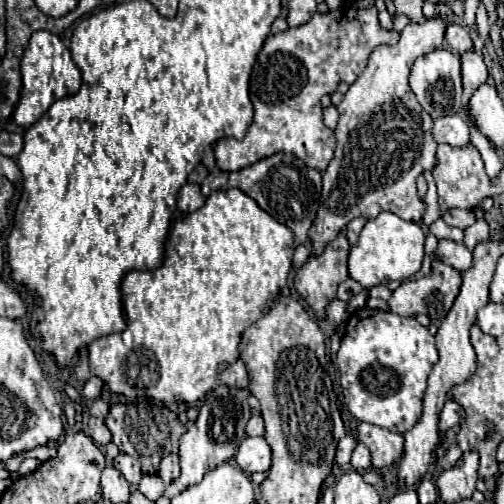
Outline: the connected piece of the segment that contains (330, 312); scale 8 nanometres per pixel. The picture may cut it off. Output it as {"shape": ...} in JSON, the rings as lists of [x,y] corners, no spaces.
{"shape":[[[335,298],[335,300],[327,306],[327,322],[333,324],[333,326],[337,326],[337,324],[341,324],[345,318],[347,318],[345,302],[339,300],[339,298]]]}

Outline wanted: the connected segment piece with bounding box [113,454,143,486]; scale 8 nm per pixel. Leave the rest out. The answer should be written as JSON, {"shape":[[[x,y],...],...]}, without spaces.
{"shape":[[[119,454],[115,460],[113,460],[113,464],[115,464],[115,468],[119,468],[121,470],[121,474],[127,478],[127,482],[131,482],[131,484],[139,484],[141,482],[141,464],[137,462],[137,458],[133,458],[133,456],[127,456],[127,454]]]}

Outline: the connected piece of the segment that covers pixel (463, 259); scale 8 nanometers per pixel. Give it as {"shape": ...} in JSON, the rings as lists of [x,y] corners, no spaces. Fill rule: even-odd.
{"shape":[[[441,240],[437,246],[437,258],[443,260],[445,264],[453,266],[459,272],[467,272],[473,266],[473,256],[471,252],[453,240]]]}

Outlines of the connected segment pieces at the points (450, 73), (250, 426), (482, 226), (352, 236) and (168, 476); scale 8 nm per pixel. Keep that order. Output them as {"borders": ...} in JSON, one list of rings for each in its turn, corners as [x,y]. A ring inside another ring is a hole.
{"borders":[[[[437,48],[437,50],[417,58],[411,68],[409,84],[411,84],[419,104],[431,114],[433,120],[439,116],[445,116],[445,114],[461,114],[463,116],[463,110],[461,110],[463,108],[463,104],[461,104],[461,94],[463,94],[461,62],[459,62],[459,56],[455,56],[447,48]]],[[[253,412],[253,416],[247,422],[247,434],[249,436],[263,436],[265,434],[265,426],[263,426],[263,418],[259,412]]],[[[479,218],[473,226],[469,226],[465,230],[465,238],[463,238],[463,244],[473,252],[477,244],[481,242],[487,242],[491,238],[491,230],[489,230],[489,224],[485,218]]],[[[355,218],[355,220],[351,220],[349,224],[347,224],[347,240],[349,240],[349,244],[351,246],[355,246],[357,244],[357,238],[359,238],[359,232],[361,232],[361,228],[365,226],[365,218]]],[[[171,452],[171,454],[163,456],[163,460],[159,464],[159,476],[163,478],[165,484],[171,484],[179,476],[179,458],[177,458],[177,454]]]]}

